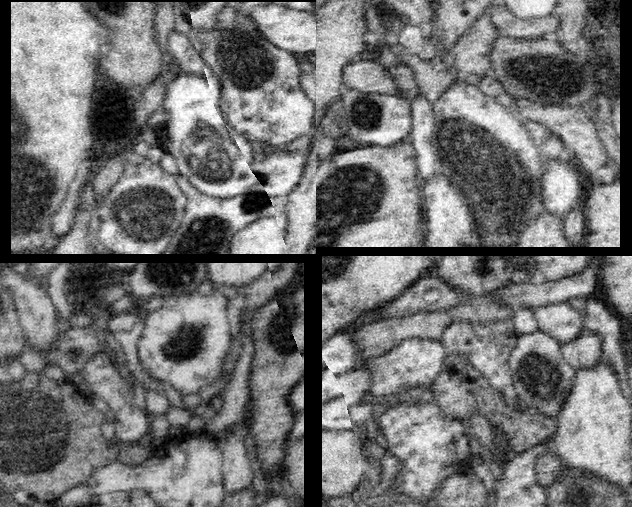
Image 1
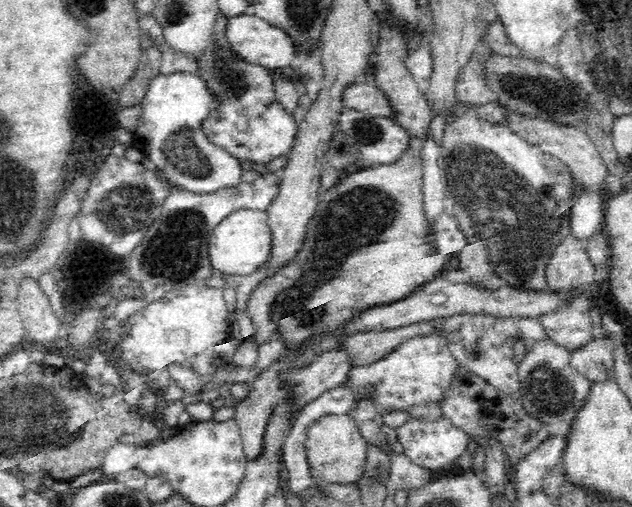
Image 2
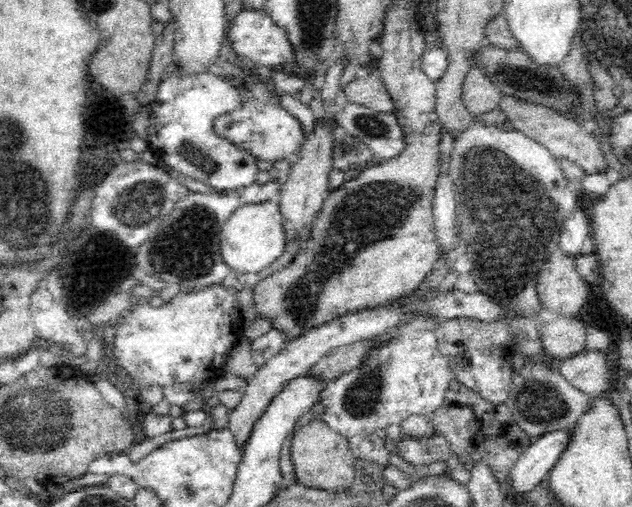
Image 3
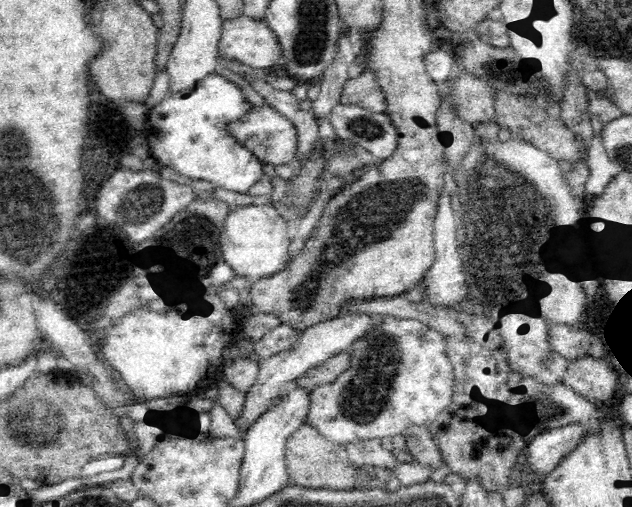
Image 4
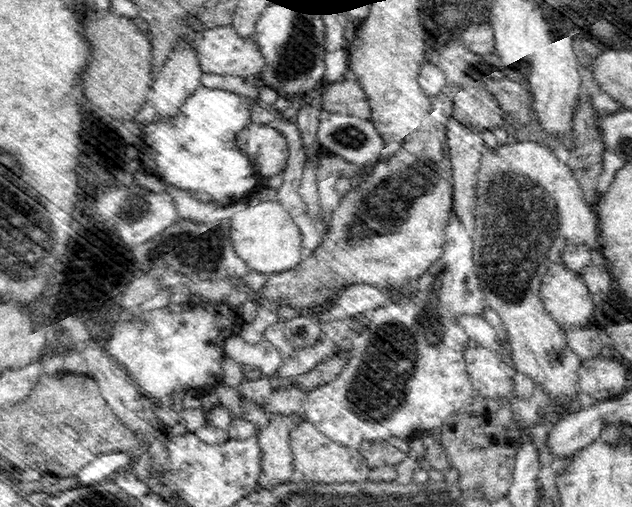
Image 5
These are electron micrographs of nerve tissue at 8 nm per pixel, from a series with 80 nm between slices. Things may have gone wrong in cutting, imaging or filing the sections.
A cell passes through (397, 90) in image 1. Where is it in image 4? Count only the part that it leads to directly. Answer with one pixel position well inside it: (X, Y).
(363, 90)

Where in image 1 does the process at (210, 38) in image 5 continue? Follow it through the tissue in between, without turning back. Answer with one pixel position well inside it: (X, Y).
(297, 31)

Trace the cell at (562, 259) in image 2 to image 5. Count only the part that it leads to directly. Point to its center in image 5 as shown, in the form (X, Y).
(566, 297)

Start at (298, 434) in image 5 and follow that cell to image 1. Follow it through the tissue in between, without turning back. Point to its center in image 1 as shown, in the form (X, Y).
(334, 461)

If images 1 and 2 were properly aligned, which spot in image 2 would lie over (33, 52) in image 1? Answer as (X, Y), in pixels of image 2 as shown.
(9, 46)

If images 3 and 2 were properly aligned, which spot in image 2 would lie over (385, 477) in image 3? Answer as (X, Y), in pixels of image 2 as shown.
(395, 472)

